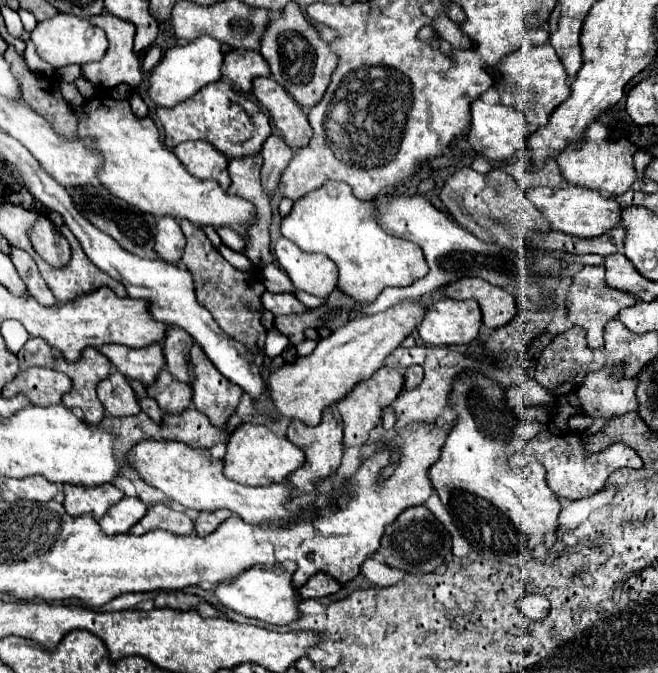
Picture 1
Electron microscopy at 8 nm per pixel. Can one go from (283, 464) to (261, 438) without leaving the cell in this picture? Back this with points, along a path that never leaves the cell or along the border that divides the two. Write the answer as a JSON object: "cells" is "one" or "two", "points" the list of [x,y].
{"cells":"one","points":[[267,457]]}

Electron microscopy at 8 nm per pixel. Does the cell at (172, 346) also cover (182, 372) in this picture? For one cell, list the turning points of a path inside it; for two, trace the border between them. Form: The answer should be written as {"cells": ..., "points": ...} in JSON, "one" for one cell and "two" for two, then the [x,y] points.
{"cells":"one","points":[[173,360]]}

